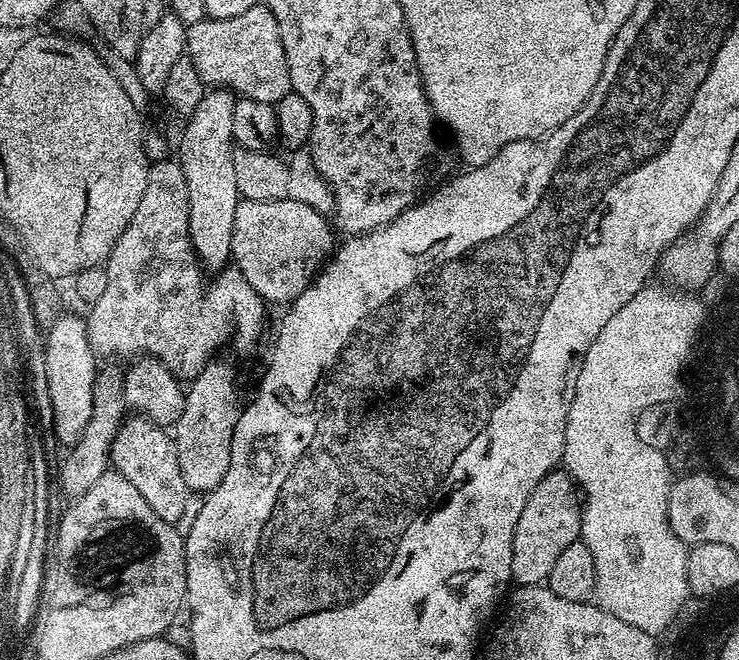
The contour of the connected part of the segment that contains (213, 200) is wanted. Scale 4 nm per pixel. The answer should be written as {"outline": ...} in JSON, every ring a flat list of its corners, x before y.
{"outline":[[227,88,205,91,198,110,187,117,184,137,180,140,178,163,186,174,190,232,196,259,209,273,215,274,232,260,234,216,241,202,238,182,234,178,234,106,237,97]]}

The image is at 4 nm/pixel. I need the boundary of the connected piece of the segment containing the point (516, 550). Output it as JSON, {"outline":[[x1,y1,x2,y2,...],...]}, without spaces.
{"outline":[[553,470,540,479,526,506,522,506,522,518,518,518,512,535,512,578,517,585,540,586,547,581,562,550,581,539,581,511,577,485,567,471]]}

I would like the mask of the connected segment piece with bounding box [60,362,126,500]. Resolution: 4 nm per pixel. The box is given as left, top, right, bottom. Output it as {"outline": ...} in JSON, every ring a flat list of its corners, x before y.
{"outline":[[104,362,97,367,94,378,94,410,90,410,88,428,82,434,82,438,78,438,78,442,63,453,65,456,60,464,60,484,63,492,68,496,67,499,73,500,80,497,98,482,98,478,102,478,104,472,109,471,112,443,126,419,125,369,119,368,116,364,119,363]]}

